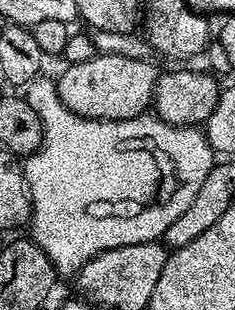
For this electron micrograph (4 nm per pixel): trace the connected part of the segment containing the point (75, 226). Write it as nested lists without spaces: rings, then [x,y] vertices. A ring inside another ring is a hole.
[[[40,76],[28,82],[25,87],[25,97],[27,103],[33,108],[33,112],[39,114],[39,119],[43,125],[43,142],[39,145],[39,150],[35,154],[26,155],[23,167],[23,181],[27,184],[27,192],[31,196],[31,221],[29,223],[29,234],[38,246],[49,256],[49,260],[55,266],[56,275],[74,276],[78,274],[86,262],[93,260],[93,256],[97,256],[106,250],[113,248],[125,248],[125,244],[141,244],[142,242],[154,242],[162,239],[163,234],[169,228],[169,224],[173,224],[173,220],[177,220],[177,216],[181,216],[181,212],[185,212],[185,208],[189,208],[189,204],[193,204],[193,196],[197,196],[197,188],[201,188],[205,176],[209,176],[209,172],[217,164],[217,155],[212,150],[206,133],[202,129],[194,126],[170,126],[168,122],[162,122],[157,116],[150,113],[140,114],[137,118],[129,120],[97,120],[96,118],[82,118],[77,116],[69,108],[65,108],[65,104],[59,95],[59,87],[54,81],[51,82],[46,76]]]

